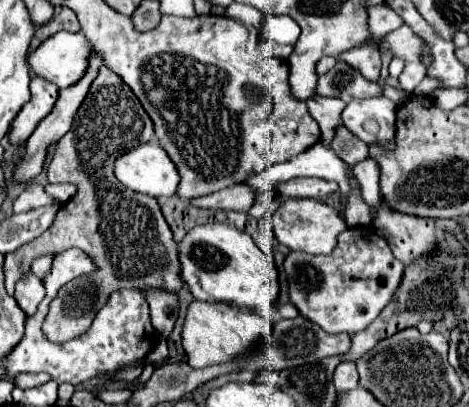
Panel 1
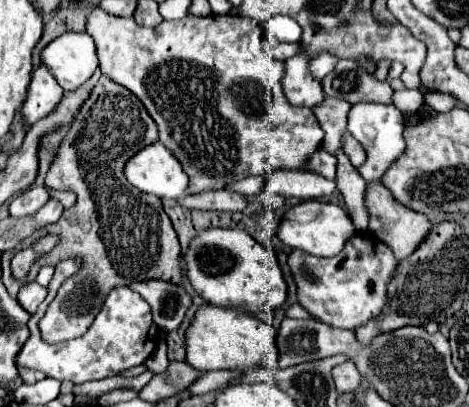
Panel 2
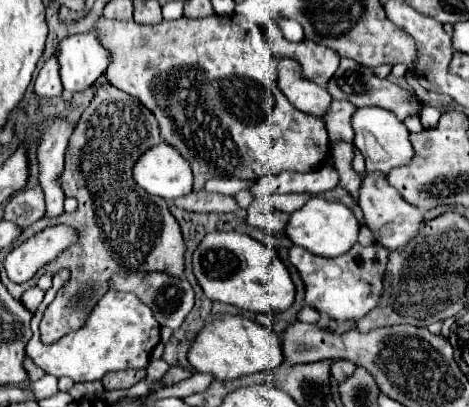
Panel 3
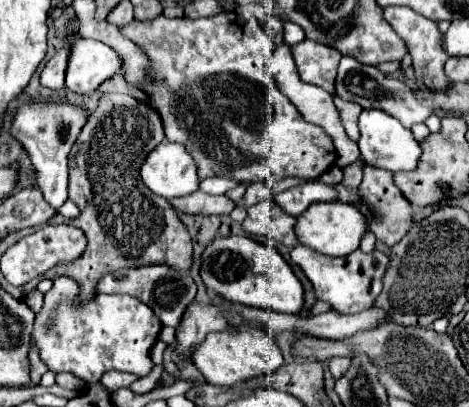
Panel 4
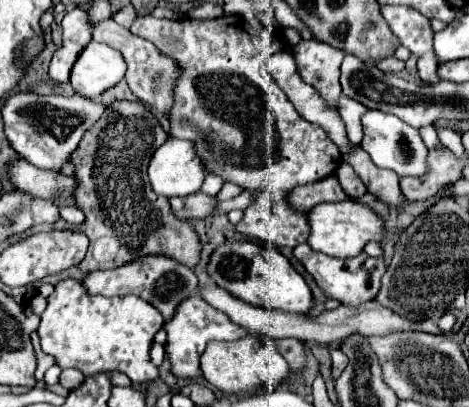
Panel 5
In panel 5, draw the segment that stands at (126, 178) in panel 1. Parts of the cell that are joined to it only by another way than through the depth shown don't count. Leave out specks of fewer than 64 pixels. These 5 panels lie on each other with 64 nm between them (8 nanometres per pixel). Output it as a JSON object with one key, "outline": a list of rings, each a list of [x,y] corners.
{"outline":[[[168,138],[150,160],[148,176],[152,190],[160,196],[190,196],[200,190],[206,170],[194,150],[194,142]]]}

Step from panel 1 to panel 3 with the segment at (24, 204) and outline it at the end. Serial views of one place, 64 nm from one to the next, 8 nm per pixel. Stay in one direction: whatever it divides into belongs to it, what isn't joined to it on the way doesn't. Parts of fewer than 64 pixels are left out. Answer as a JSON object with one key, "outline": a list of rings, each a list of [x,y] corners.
{"outline":[[[36,186],[12,196],[10,202],[4,206],[2,220],[14,222],[16,226],[26,228],[36,220],[44,218],[44,214],[46,214],[44,193],[40,186]]]}

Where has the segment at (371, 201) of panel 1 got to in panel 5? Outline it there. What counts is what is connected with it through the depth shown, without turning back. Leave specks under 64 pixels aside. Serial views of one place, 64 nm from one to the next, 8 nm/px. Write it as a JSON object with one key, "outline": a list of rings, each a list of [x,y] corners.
{"outline":[[[368,110],[361,118],[363,126],[362,148],[370,154],[372,162],[380,168],[396,168],[402,170],[402,176],[424,176],[428,172],[426,156],[428,148],[420,138],[418,128],[402,122],[394,114],[380,110]]]}

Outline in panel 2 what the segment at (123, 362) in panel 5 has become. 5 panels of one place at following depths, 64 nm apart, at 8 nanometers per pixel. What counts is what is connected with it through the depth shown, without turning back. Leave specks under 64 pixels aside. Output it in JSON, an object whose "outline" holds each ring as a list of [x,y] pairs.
{"outline":[[[74,258],[64,260],[64,262],[60,262],[56,266],[54,278],[52,278],[52,282],[48,286],[48,296],[40,304],[36,314],[32,314],[32,318],[28,322],[30,338],[22,346],[22,350],[18,354],[18,366],[28,366],[28,368],[34,368],[34,370],[40,370],[46,376],[56,378],[56,380],[70,380],[74,384],[82,384],[82,382],[90,382],[90,380],[116,376],[122,370],[128,370],[132,366],[144,364],[150,358],[150,354],[156,350],[156,346],[158,346],[160,330],[152,322],[148,302],[140,300],[140,294],[132,292],[130,288],[114,288],[114,290],[110,290],[110,294],[106,296],[100,312],[96,314],[96,318],[94,318],[94,322],[92,322],[92,326],[88,328],[86,334],[82,334],[78,338],[72,338],[72,340],[66,340],[66,342],[60,342],[60,344],[42,342],[38,322],[44,316],[48,304],[56,296],[56,292],[62,286],[62,282],[66,278],[70,278],[74,272],[78,272],[78,268],[80,268],[80,262],[74,260]]]}

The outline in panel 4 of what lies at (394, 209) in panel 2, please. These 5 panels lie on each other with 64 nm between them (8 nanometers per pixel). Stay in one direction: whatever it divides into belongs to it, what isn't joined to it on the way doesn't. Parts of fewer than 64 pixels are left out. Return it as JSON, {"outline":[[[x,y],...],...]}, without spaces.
{"outline":[[[362,162],[362,172],[364,172],[364,178],[362,178],[362,186],[360,186],[360,196],[368,202],[370,210],[374,212],[374,220],[372,220],[372,228],[370,230],[386,246],[394,246],[408,232],[410,222],[414,222],[412,206],[408,204],[408,200],[404,198],[404,194],[394,184],[394,172],[380,170],[380,168],[372,168],[366,162]]]}

